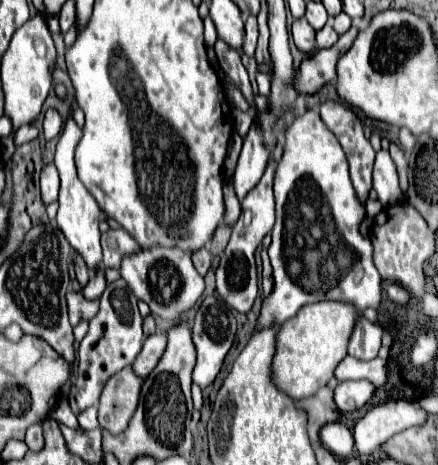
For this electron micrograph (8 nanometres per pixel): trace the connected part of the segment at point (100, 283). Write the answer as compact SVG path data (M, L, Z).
M98 266L98 268L96 268L96 272L94 272L94 276L90 278L88 286L82 290L86 298L94 300L94 298L98 298L98 296L104 292L104 288L106 288L106 276L104 276L104 270L106 270L104 266Z

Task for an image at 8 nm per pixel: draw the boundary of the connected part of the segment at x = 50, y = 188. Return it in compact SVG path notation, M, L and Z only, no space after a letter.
M53 163L45 164L40 174L40 194L45 205L58 199L60 180Z

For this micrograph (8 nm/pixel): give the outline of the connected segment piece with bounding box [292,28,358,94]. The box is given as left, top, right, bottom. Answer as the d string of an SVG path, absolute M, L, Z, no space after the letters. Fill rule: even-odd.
M350 28L350 32L342 34L334 48L322 48L310 58L304 58L296 78L292 80L292 86L298 94L314 94L318 92L326 82L336 80L336 62L338 58L352 46L358 30Z

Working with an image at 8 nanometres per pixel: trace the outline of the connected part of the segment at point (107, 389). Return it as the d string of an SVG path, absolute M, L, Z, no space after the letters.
M130 366L122 368L106 382L98 406L98 424L102 430L120 434L128 426L138 406L140 386L142 378L138 378Z

